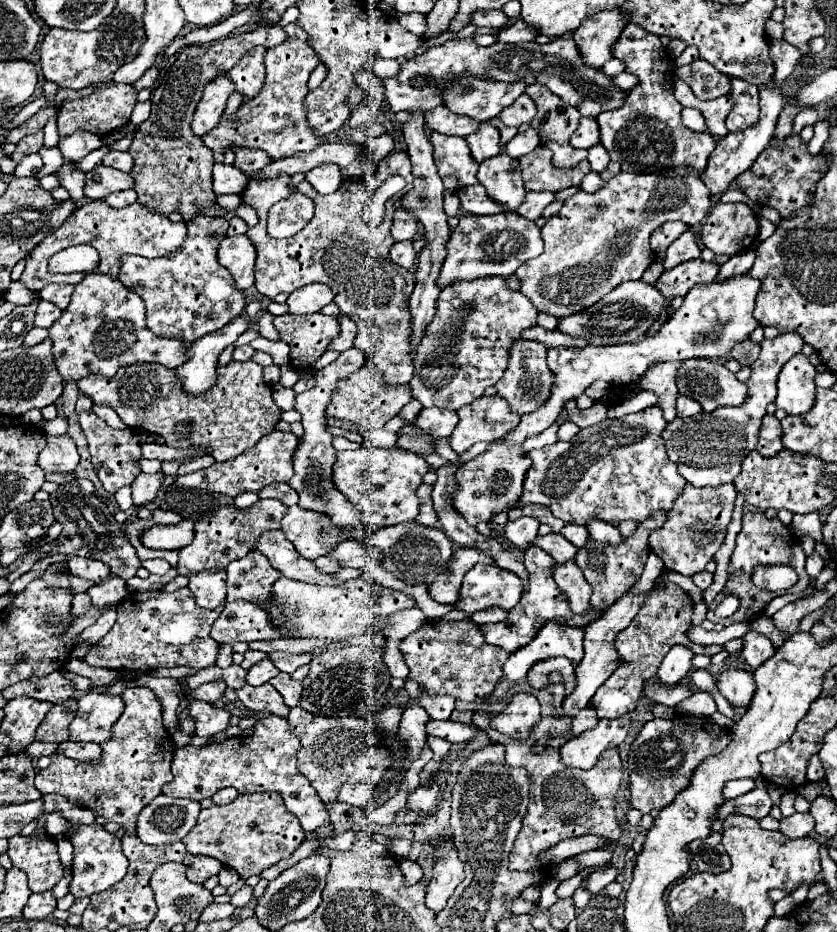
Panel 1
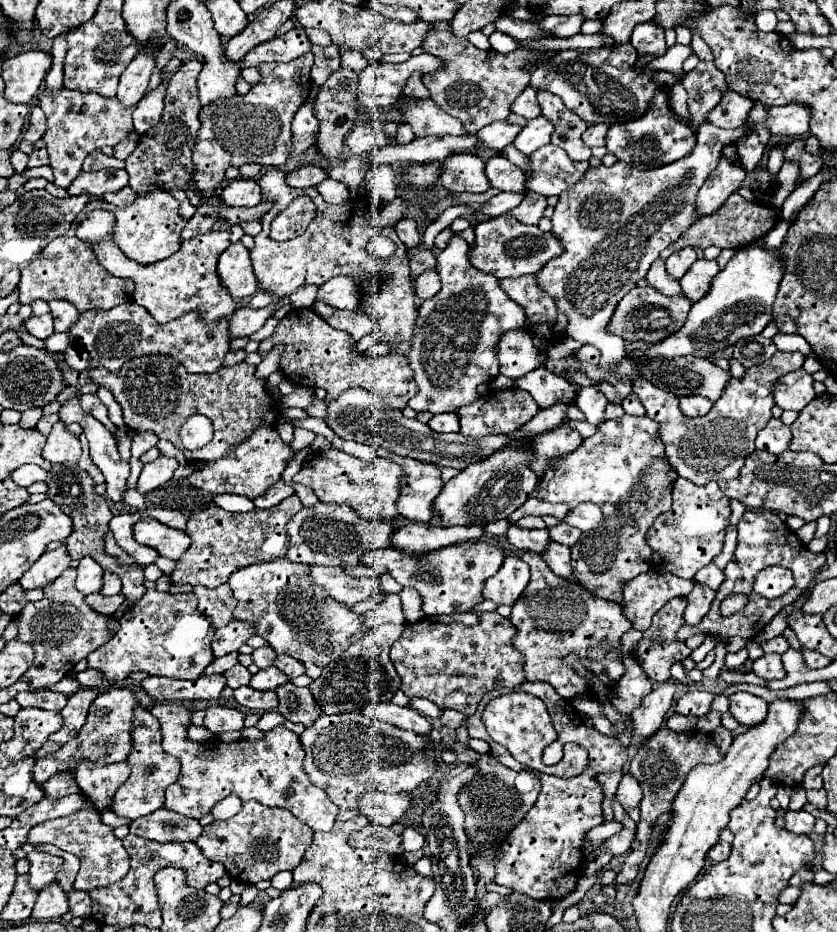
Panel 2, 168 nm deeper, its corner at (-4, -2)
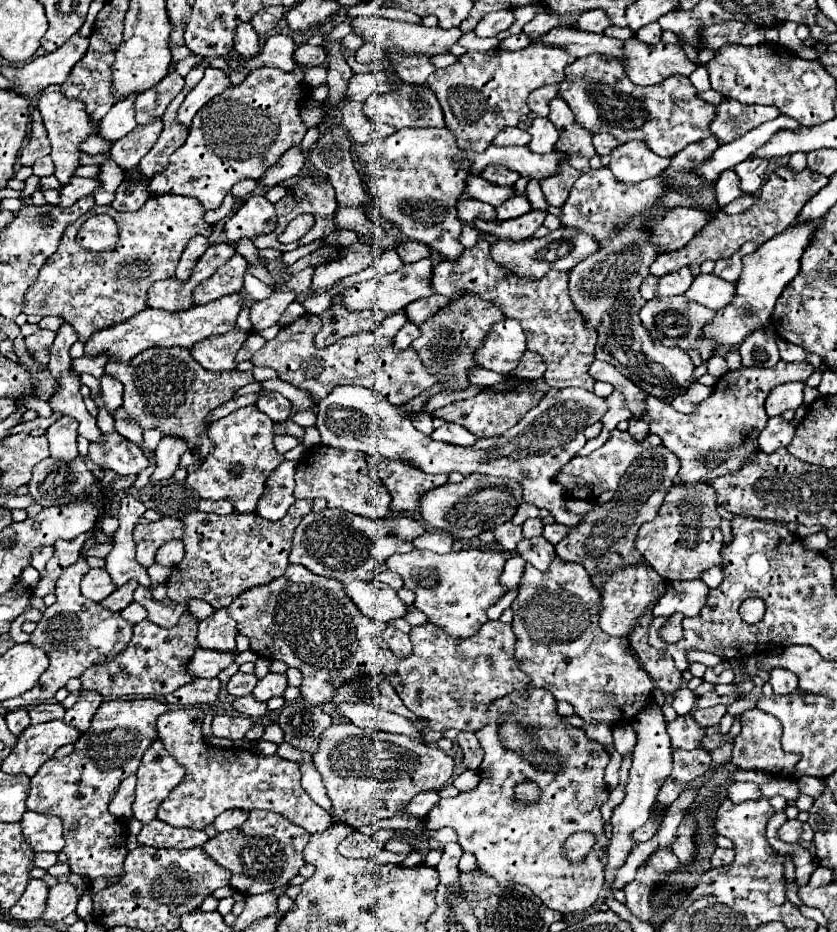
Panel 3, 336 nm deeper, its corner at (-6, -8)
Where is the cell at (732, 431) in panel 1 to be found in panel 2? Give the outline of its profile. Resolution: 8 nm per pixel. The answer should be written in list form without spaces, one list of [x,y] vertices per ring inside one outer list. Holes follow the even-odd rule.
[[[777,352],[765,364],[747,368],[743,378],[729,378],[721,398],[713,404],[709,414],[701,418],[683,416],[675,394],[659,390],[643,378],[635,378],[633,396],[641,400],[645,414],[659,422],[659,434],[665,444],[665,454],[675,472],[681,478],[703,486],[713,480],[733,480],[739,476],[745,458],[755,452],[757,432],[763,430],[771,420],[771,408],[775,406],[771,396],[775,380],[791,370],[799,370],[803,362],[805,356],[799,352]]]

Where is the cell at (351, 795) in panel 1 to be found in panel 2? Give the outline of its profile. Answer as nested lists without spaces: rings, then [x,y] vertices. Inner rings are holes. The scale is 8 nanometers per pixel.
[[[369,792],[359,800],[361,812],[379,826],[391,828],[399,818],[407,812],[413,798],[407,794],[385,794],[385,792]]]

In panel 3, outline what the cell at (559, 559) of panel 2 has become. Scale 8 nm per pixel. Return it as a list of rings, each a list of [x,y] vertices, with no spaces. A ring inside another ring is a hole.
[[[543,536],[531,538],[531,540],[523,538],[523,540],[521,540],[521,546],[517,546],[517,552],[519,552],[527,562],[531,562],[537,570],[541,570],[541,572],[547,572],[549,566],[551,566],[551,562],[557,558],[555,546],[549,544]]]

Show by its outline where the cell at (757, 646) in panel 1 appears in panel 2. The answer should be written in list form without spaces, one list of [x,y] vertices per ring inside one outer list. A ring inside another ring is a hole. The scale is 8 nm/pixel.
[[[765,654],[759,660],[753,662],[753,672],[761,676],[763,680],[773,680],[773,678],[783,678],[787,672],[783,668],[781,656],[779,654]]]

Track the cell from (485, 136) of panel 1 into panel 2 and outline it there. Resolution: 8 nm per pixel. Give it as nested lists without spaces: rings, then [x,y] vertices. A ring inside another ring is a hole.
[[[503,120],[503,122],[493,122],[491,126],[485,126],[483,130],[477,132],[477,136],[483,140],[487,148],[503,150],[505,146],[509,146],[515,140],[519,132],[521,132],[521,126]]]

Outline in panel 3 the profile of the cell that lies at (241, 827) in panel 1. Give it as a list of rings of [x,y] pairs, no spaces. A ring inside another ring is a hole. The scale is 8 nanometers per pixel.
[[[251,810],[239,828],[209,838],[203,850],[219,866],[231,872],[231,888],[241,894],[263,894],[285,886],[299,874],[299,868],[305,864],[303,848],[307,840],[309,834],[297,824],[291,824],[285,816],[269,810]]]

